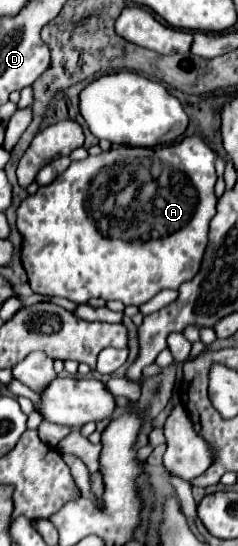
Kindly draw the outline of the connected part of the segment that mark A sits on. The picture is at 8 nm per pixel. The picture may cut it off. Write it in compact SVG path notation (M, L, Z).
M186 137L176 145L170 145L168 149L162 151L152 151L144 147L120 147L120 149L110 149L108 153L100 153L98 157L86 157L84 161L72 161L70 167L54 179L50 185L40 187L36 195L30 195L22 205L18 207L18 229L22 233L22 265L28 273L28 281L34 293L42 295L52 295L52 297L66 297L74 303L88 303L92 297L100 297L104 301L118 299L124 305L142 305L150 301L156 293L162 289L178 289L184 281L190 281L202 263L202 255L208 245L208 229L210 221L216 215L216 195L214 195L214 185L216 185L216 171L214 171L214 161L216 153L206 145L200 137Z

